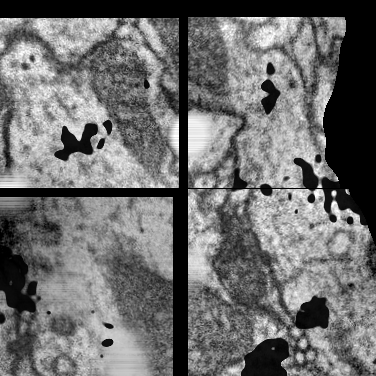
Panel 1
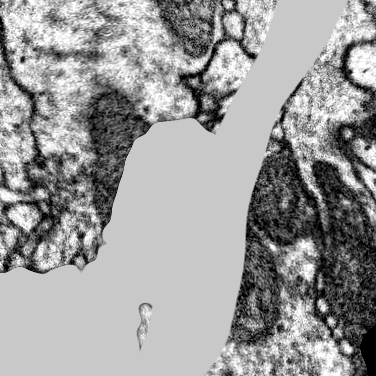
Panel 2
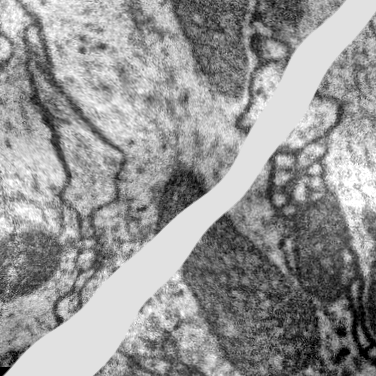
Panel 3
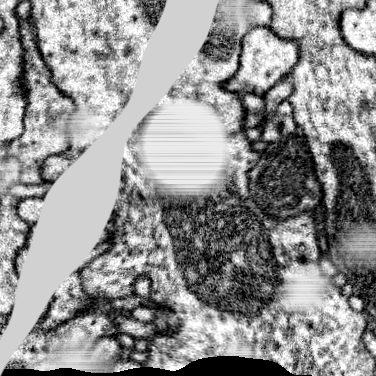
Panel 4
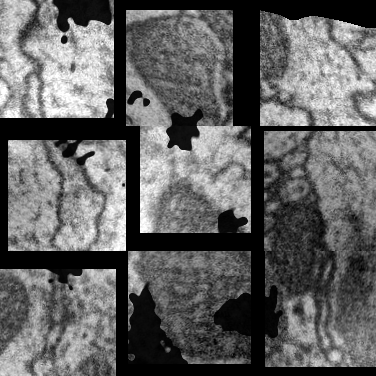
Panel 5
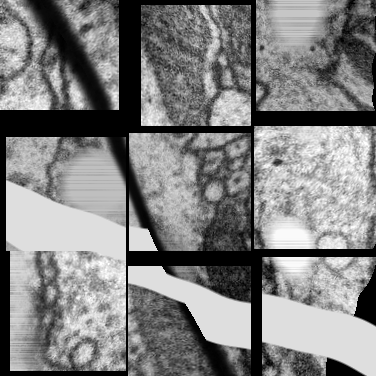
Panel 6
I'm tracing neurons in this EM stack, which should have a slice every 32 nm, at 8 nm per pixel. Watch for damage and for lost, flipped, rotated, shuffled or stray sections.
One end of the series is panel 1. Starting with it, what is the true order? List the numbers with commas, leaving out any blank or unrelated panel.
1, 6, 5, 3, 4, 2

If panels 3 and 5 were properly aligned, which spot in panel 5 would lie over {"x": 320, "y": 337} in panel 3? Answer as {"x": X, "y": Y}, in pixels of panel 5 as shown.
{"x": 286, "y": 328}

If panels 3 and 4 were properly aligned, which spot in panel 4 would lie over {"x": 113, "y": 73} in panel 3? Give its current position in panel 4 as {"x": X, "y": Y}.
{"x": 80, "y": 40}

